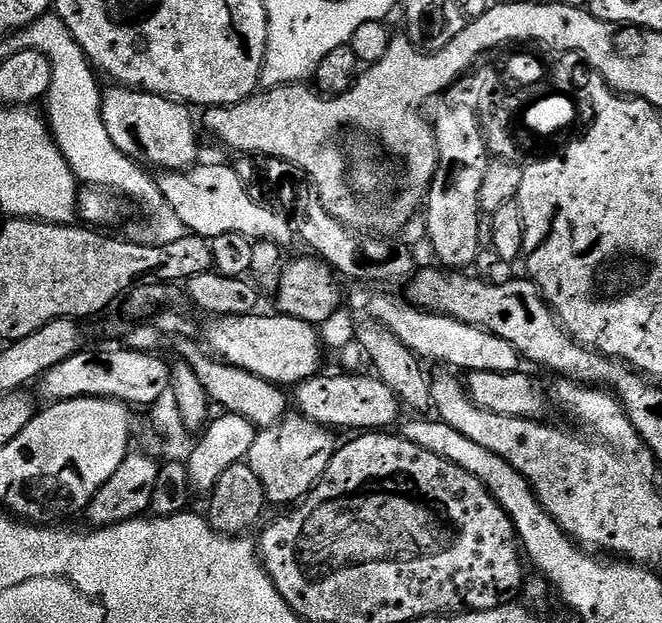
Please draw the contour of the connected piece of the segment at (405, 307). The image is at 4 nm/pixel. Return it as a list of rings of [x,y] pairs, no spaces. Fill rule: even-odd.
[[[376,296],[368,304],[367,315],[392,331],[421,361],[437,360],[452,368],[464,368],[465,373],[478,370],[514,372],[521,367],[522,357],[514,350],[514,346],[510,346],[510,342],[466,322],[439,316],[437,312],[425,312],[422,308],[414,308],[407,301],[400,300],[392,296]]]

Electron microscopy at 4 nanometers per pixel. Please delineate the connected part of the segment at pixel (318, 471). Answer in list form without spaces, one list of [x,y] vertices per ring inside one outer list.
[[[299,414],[285,415],[273,428],[257,431],[246,463],[252,467],[254,474],[258,474],[269,505],[295,505],[320,483],[324,471],[336,455],[338,440],[332,436],[335,435],[323,424],[316,424]]]

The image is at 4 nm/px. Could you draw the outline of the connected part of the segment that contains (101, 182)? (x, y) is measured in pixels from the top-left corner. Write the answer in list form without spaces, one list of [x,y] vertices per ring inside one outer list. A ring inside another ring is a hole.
[[[68,32],[68,40],[44,40],[44,44],[38,44],[35,48],[46,53],[52,60],[51,88],[46,97],[46,119],[56,144],[77,179],[93,187],[104,187],[119,195],[124,194],[140,204],[151,220],[131,228],[127,236],[131,243],[166,246],[186,236],[188,231],[185,224],[166,202],[155,177],[151,177],[145,167],[118,150],[118,146],[114,146],[111,141],[102,116],[104,92],[98,86],[99,77],[74,36]]]

